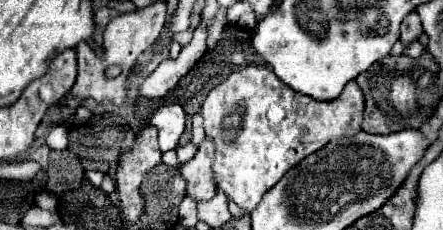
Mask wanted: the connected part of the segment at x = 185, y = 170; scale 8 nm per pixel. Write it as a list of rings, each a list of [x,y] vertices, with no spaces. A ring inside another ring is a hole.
[[[206,135],[194,159],[180,165],[180,173],[188,181],[188,195],[198,201],[206,201],[216,195],[216,181],[212,171],[214,149],[214,139]]]

